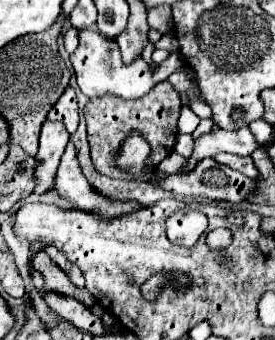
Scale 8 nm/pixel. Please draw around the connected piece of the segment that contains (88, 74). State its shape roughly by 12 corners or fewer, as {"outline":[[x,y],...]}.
{"outline":[[79,31],[71,53],[81,93],[139,99],[185,65],[173,51],[155,71],[123,63],[119,45]]}

